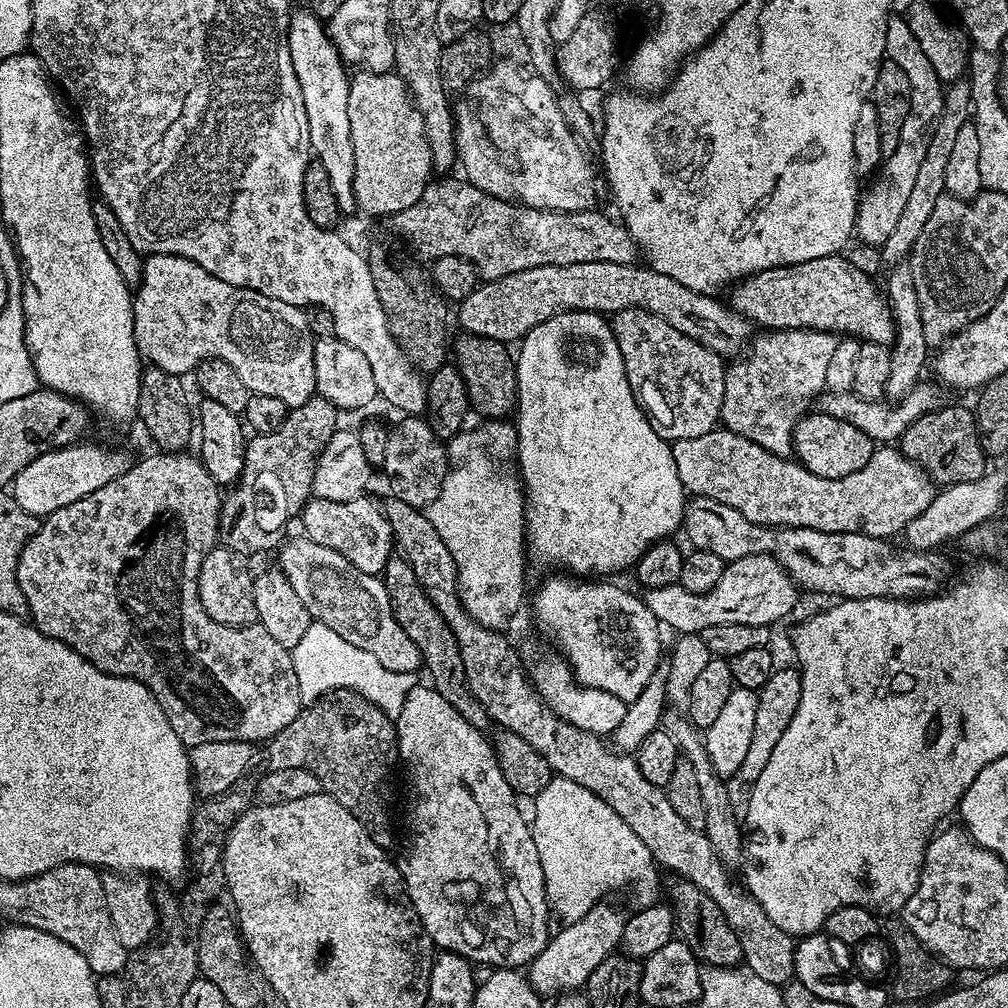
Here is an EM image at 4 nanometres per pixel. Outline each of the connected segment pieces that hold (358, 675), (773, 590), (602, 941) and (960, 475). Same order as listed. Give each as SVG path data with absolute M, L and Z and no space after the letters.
M313 623L306 630L298 646L290 649L294 662L294 674L298 674L298 694L301 705L313 704L323 698L327 692L351 690L371 704L377 704L386 715L398 717L402 714L406 694L414 687L411 672L391 672L386 666L377 664L366 650L354 647L342 634L330 630L330 626Z
M752 554L750 558L725 563L718 586L714 586L714 590L706 590L706 594L690 594L690 590L678 583L647 589L642 599L665 629L673 628L676 634L699 634L706 630L706 626L726 626L726 622L776 626L783 616L791 614L796 595L796 583L788 577L788 572L779 562L766 554Z
M610 902L596 904L584 917L573 924L563 925L560 928L561 932L553 931L548 944L542 950L542 954L535 956L532 963L527 965L526 975L528 981L532 983L532 988L540 997L555 998L562 992L583 989L588 983L590 974L594 974L594 970L598 970L598 966L602 966L602 962L619 949L626 916L625 913L620 913L614 905L608 903Z
M941 406L918 418L901 434L898 447L906 458L924 469L937 485L974 482L986 471L986 457L976 436L976 417L973 409Z

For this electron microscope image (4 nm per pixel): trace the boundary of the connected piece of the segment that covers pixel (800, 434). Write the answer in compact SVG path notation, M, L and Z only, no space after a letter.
M816 410L801 416L796 424L792 435L792 451L795 459L818 474L818 478L846 478L846 474L854 474L870 462L874 441L862 434L858 426L850 426L850 422L842 422L842 418L834 418Z

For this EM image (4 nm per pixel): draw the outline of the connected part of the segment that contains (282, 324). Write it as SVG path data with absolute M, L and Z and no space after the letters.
M149 255L144 260L141 282L132 298L132 325L134 342L151 367L183 377L184 372L191 373L203 360L221 360L238 370L238 378L246 382L249 393L270 394L270 398L280 399L289 409L302 406L302 402L316 395L316 340L308 325L307 311L249 288L230 286L230 282L214 278L202 266L181 256Z

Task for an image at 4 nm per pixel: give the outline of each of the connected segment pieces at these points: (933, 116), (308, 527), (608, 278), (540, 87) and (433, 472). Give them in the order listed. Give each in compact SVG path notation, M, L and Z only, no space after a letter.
M903 15L895 16L891 17L890 23L884 28L884 51L887 59L902 66L910 82L912 93L906 122L902 122L902 134L898 134L898 146L894 146L894 154L884 157L871 181L873 184L865 192L863 189L856 206L855 235L861 236L866 243L873 246L884 244L886 238L890 238L890 233L894 231L894 226L902 215L902 209L906 207L906 202L910 199L918 170L922 167L926 150L930 146L930 138L934 134L936 120L942 114L944 105L944 91L941 83L933 74L929 59L926 58L918 38L914 38L907 19Z
M365 494L350 502L330 502L329 500L311 499L304 506L303 535L318 542L318 546L330 546L330 550L338 550L346 562L358 566L362 574L380 576L386 562L394 555L394 541L390 522L386 518L383 507Z
M574 262L574 266L534 266L530 270L518 270L518 274L506 274L506 278L481 283L465 300L459 301L458 308L460 308L460 324L464 327L461 329L467 335L494 338L505 342L523 340L526 333L534 330L534 326L563 312L615 314L627 308L641 308L650 314L658 314L658 318L670 322L674 330L682 330L686 338L694 338L694 342L714 350L714 354L725 358L739 357L753 339L753 321L739 316L730 306L725 303L723 305L715 300L716 298L715 295L707 292L690 290L682 286L682 282L674 282L674 278L669 278L667 274L658 274L658 270L641 266L639 263Z
M504 60L501 64L493 63L487 70L481 72L475 79L469 81L467 87L459 93L460 101L454 104L454 123L456 125L456 155L459 167L464 167L463 175L469 184L478 186L491 196L497 196L503 200L515 200L525 204L527 208L541 208L551 212L586 212L597 207L596 204L596 172L592 169L592 164L588 161L588 156L583 152L581 141L572 135L572 131L566 126L562 118L562 110L558 103L557 93L552 93L553 85L535 74L523 72L516 64Z
M410 414L400 420L388 431L386 462L382 470L386 474L391 497L422 510L432 504L441 492L441 484L448 472L447 449L423 417Z

